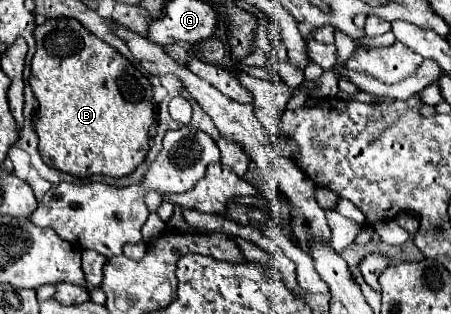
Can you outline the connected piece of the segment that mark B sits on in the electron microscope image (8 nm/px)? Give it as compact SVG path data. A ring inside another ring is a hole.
M47 19L35 29L37 51L31 59L31 89L39 99L39 115L35 131L39 135L41 159L73 177L109 175L125 177L143 163L149 153L149 129L155 123L153 87L149 79L131 65L117 49L101 43L75 19Z

